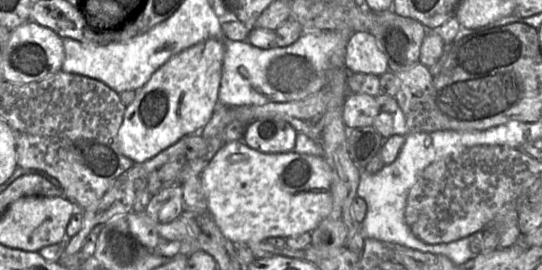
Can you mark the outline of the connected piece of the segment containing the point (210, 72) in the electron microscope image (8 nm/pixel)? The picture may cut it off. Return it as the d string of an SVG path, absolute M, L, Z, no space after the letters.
M215 39L204 40L170 58L136 91L135 99L126 106L122 124L118 131L118 143L121 153L134 163L145 162L179 139L203 130L211 119L219 101L219 87L225 47Z

